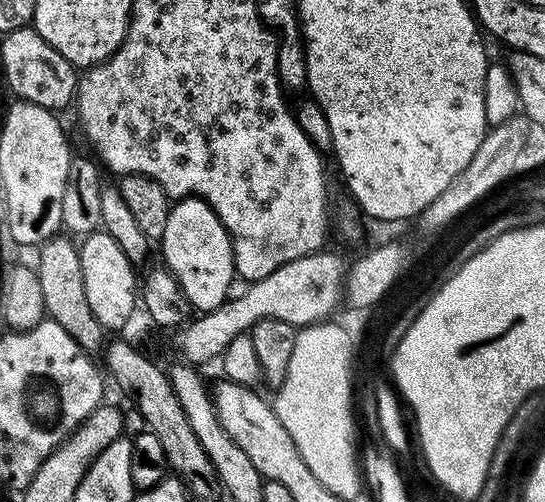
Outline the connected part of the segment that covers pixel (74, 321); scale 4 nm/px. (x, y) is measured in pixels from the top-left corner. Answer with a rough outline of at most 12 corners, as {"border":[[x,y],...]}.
{"border":[[76,243],[40,245],[36,270],[46,315],[90,356],[105,329],[86,301]]}

